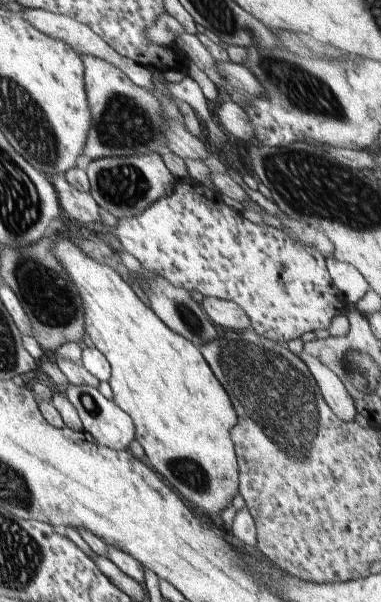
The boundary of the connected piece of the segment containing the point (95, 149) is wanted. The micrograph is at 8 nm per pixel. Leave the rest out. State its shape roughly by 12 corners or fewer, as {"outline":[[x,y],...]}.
{"outline":[[80,54],[86,161],[170,153],[154,92]]}

